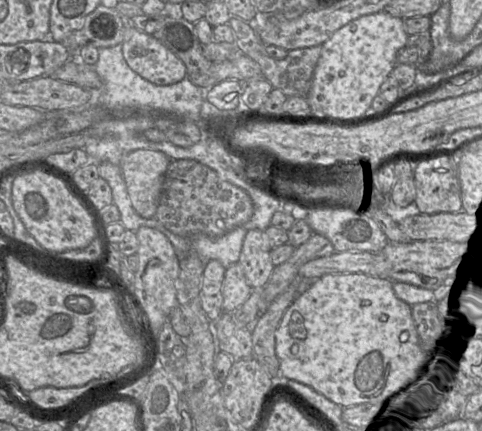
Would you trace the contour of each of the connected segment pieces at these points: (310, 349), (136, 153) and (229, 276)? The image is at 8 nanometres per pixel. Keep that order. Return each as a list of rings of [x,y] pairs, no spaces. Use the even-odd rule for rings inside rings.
[[[363,273],[326,274],[313,281],[304,293],[296,297],[276,330],[276,354],[280,361],[281,376],[313,388],[342,407],[392,403],[417,389],[425,373],[428,372],[425,350],[412,317],[412,306],[396,296],[393,284],[390,279],[377,278]]]
[[[138,149],[129,152],[121,161],[120,168],[134,210],[143,218],[155,217],[158,209],[164,176],[172,160],[163,152]]]
[[[239,263],[226,268],[222,286],[224,312],[234,312],[248,299],[251,292],[252,288]]]

